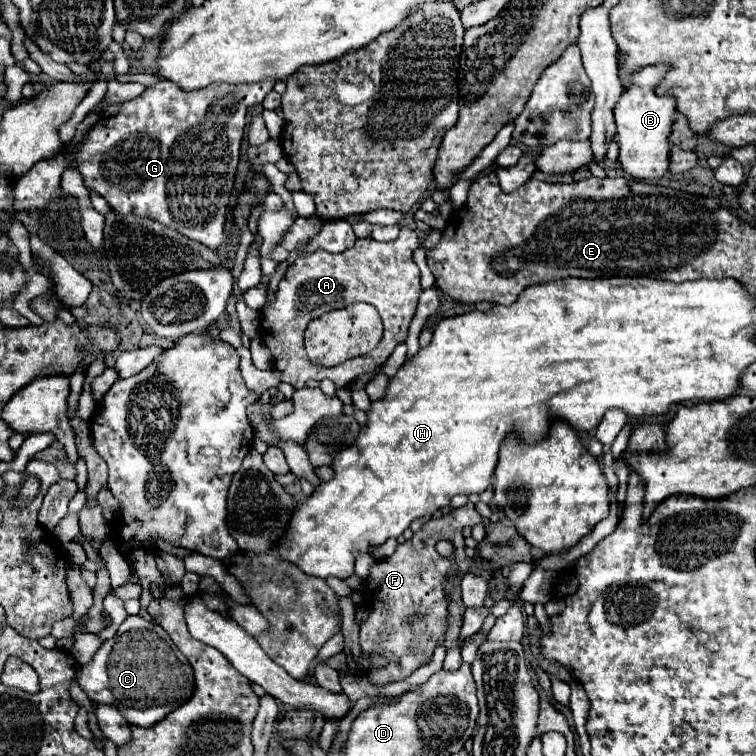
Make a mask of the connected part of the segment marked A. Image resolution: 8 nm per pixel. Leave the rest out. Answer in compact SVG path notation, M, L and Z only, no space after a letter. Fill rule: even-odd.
M401 226L401 234L393 242L377 242L373 238L363 238L341 254L317 250L307 258L297 258L281 278L273 306L261 308L263 342L271 350L275 358L275 368L281 370L283 382L289 382L295 388L303 388L309 378L329 378L337 388L347 388L361 374L377 372L385 364L389 354L395 350L395 346L405 342L407 328L415 316L417 302L421 296L421 274L419 266L413 260L413 252L419 246L421 242L417 232L407 226ZM355 302L367 302L375 306L383 320L385 330L377 348L373 348L365 356L357 356L331 368L313 364L307 358L303 346L303 332L307 328L307 322L325 312L345 308Z

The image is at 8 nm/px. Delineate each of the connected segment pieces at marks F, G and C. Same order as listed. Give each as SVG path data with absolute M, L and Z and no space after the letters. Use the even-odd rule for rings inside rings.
M469 502L467 506L455 508L441 518L431 518L421 530L413 534L411 540L397 546L393 556L383 558L371 566L371 574L365 578L367 604L371 612L369 618L361 624L361 654L369 662L373 654L387 660L387 664L381 668L373 666L371 662L371 668L365 672L367 680L373 686L385 686L389 682L405 680L419 666L429 664L433 650L445 642L451 602L445 594L445 578L449 578L451 570L459 572L461 576L471 570L475 576L481 576L487 582L495 578L493 570L485 566L485 560L469 558L465 554L463 528L475 524L481 524L481 516ZM439 540L451 540L455 544L455 566L449 566L449 558L441 558L437 554L435 544Z
M163 80L147 88L141 96L125 102L117 116L101 118L89 130L75 152L65 152L37 162L29 170L29 174L25 174L25 178L21 178L21 182L15 182L13 186L13 212L19 214L25 210L43 208L47 202L61 198L61 174L67 166L75 164L81 170L87 188L101 194L115 212L157 220L163 226L173 228L183 236L217 250L225 242L225 222L229 212L227 206L235 184L247 108L253 104L261 104L267 92L273 90L273 84L273 80L255 84L213 82L205 88L187 92L171 80Z
M127 616L111 640L105 640L93 660L77 668L77 682L95 704L115 706L129 724L149 728L185 704L195 690L193 668L169 634L141 616Z

